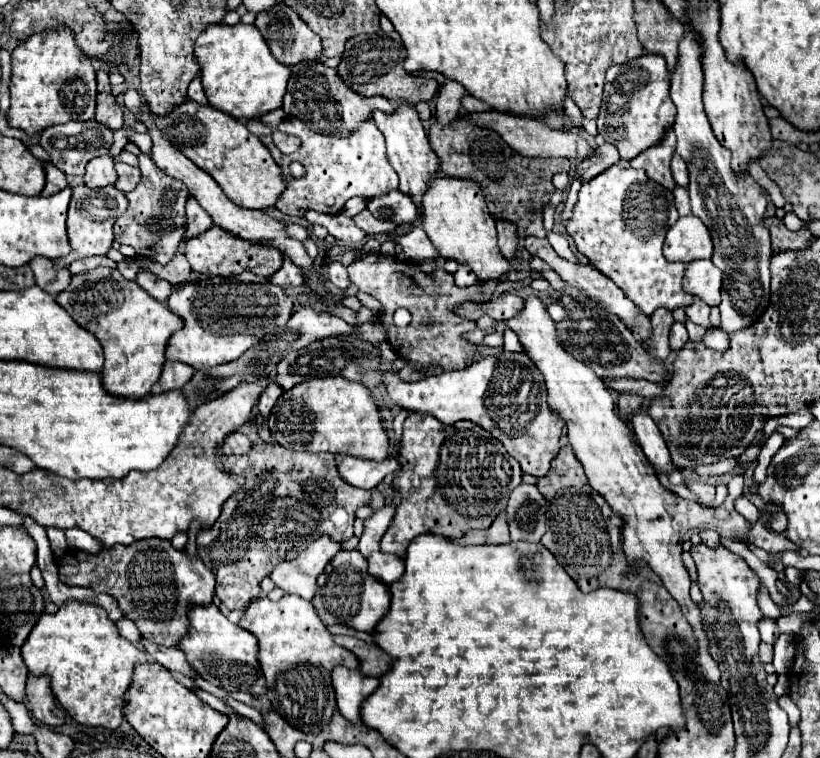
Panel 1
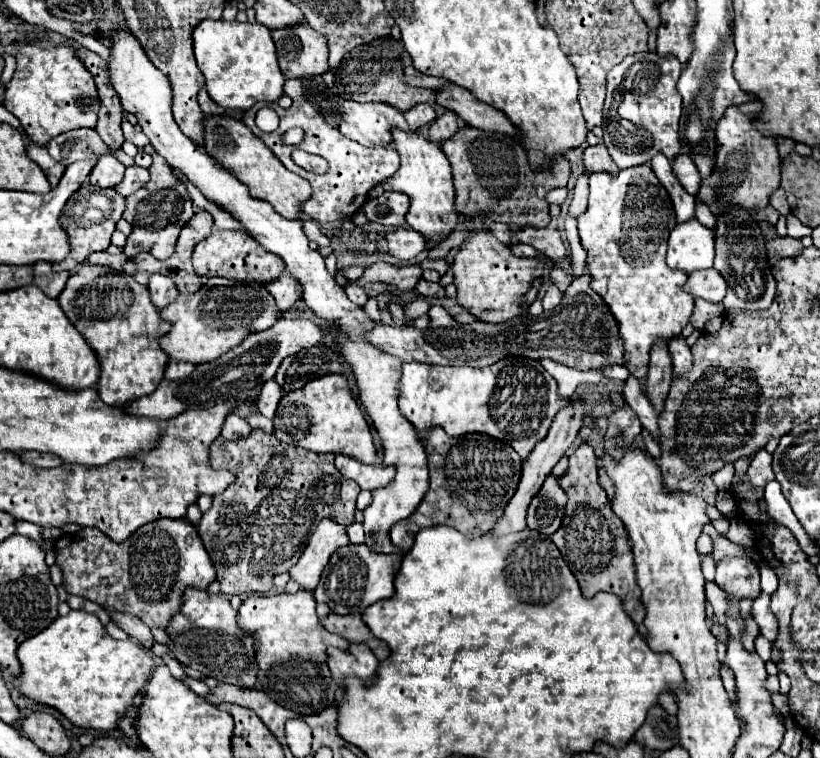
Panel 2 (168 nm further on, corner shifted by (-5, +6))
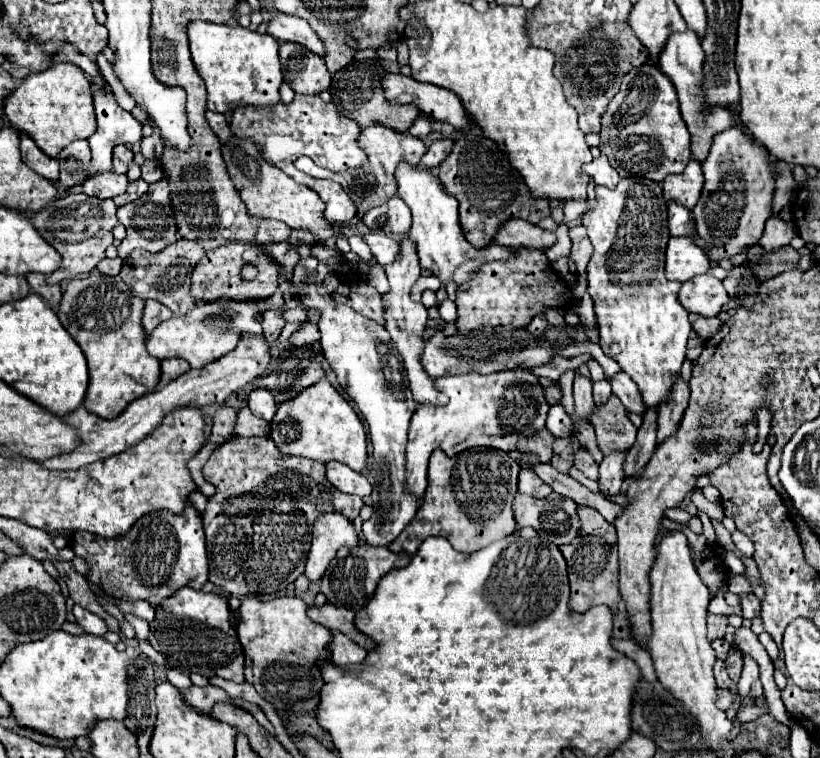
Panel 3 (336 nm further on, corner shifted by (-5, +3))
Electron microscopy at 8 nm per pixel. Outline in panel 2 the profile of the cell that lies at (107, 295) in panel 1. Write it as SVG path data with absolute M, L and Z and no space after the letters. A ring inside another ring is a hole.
M82 263L70 275L58 303L68 321L86 337L100 361L100 379L96 391L110 407L124 407L126 403L152 393L164 377L168 355L158 347L158 339L166 333L168 323L160 319L158 309L150 301L144 285L132 281L124 283L124 273Z

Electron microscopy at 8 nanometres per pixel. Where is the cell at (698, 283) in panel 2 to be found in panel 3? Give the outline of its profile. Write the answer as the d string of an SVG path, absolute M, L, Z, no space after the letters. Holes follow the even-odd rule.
M702 274L682 284L678 300L692 314L716 316L722 306L730 300L730 296L718 278L714 278L712 274Z

